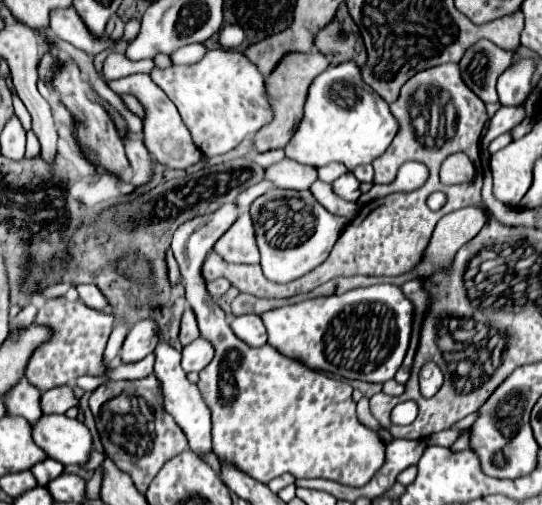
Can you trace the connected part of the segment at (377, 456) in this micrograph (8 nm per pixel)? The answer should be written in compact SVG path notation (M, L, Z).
M226 203L218 211L196 217L184 225L180 225L172 239L172 255L180 267L182 283L186 287L186 301L188 307L194 311L200 337L212 343L216 355L200 371L198 389L202 393L204 403L212 413L212 451L222 457L226 463L234 463L238 469L248 473L252 479L260 483L270 483L272 479L290 473L296 479L304 477L322 477L350 487L364 487L374 473L382 467L386 457L384 441L370 429L366 429L356 419L356 403L352 401L352 387L346 381L336 381L326 377L320 371L312 371L298 361L292 361L280 355L274 347L250 347L240 341L228 321L224 311L216 305L212 295L206 291L206 281L202 279L202 265L214 247L214 243L232 227L238 219L238 205Z

